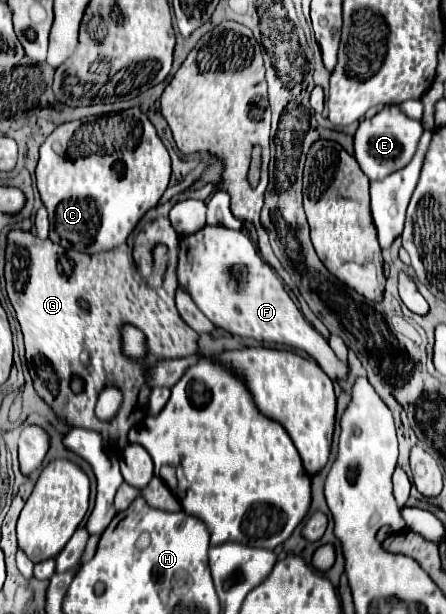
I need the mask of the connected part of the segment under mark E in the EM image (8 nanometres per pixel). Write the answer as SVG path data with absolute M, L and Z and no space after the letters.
M397 105L383 107L375 117L363 119L359 123L355 133L355 159L369 179L385 179L411 161L421 133L421 121L409 119L405 113L399 111Z

